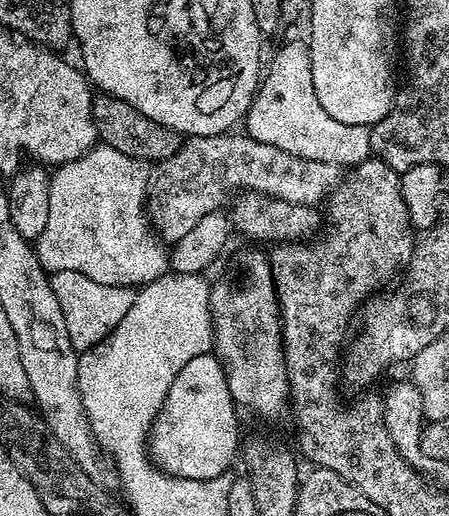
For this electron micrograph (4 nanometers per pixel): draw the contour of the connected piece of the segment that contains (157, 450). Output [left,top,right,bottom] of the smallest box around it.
[149,354,241,482]

